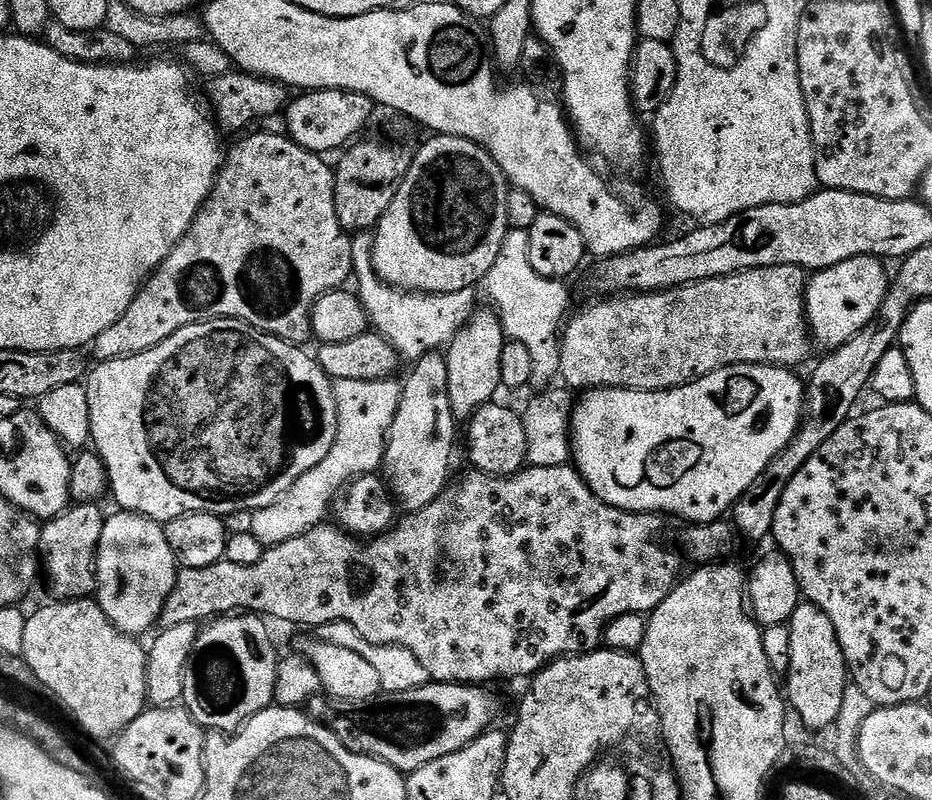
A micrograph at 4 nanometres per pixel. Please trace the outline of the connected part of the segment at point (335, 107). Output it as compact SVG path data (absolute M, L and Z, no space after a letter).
M322 88L297 96L300 97L297 100L295 97L286 109L286 132L295 144L311 152L329 154L347 149L372 120L374 105L366 94L347 92L341 88Z

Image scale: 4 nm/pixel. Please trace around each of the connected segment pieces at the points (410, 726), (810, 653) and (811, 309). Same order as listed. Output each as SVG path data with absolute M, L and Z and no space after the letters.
M429 682L420 688L381 694L375 700L334 700L327 694L321 694L308 701L306 711L312 719L326 726L342 742L342 746L361 752L364 756L373 756L405 774L426 766L446 754L454 754L470 742L477 740L483 732L489 731L500 716L500 704L488 693L484 686L471 684L437 684Z
M801 602L792 617L788 619L787 628L790 630L790 666L786 673L786 700L796 711L796 716L808 728L828 728L835 725L842 709L843 690L850 683L848 664L844 661L842 646L838 642L838 634L834 634L834 622L826 618L826 614L818 606Z
M859 256L846 262L838 262L838 266L825 268L823 272L817 272L809 279L808 289L804 291L804 305L808 311L810 335L819 347L821 344L824 350L841 348L843 344L850 342L850 338L854 338L854 334L858 334L858 330L862 330L862 326L866 326L866 322L870 322L870 318L874 318L874 314L878 314L890 287L890 272L888 276L884 267L886 264L883 259Z

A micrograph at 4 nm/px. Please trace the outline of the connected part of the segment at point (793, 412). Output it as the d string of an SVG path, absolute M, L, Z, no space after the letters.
M735 364L726 366L722 370L714 370L714 374L706 374L702 378L690 381L670 390L661 392L643 392L633 388L590 388L583 393L581 400L574 404L574 439L572 451L574 453L574 467L579 470L584 481L594 490L602 502L627 512L651 512L653 514L667 514L669 517L681 516L688 520L689 525L712 524L715 520L727 517L732 508L754 486L758 474L786 450L786 446L796 436L800 428L800 419L804 417L804 394L806 384L803 379L796 377L797 373L791 368L776 368L772 364Z

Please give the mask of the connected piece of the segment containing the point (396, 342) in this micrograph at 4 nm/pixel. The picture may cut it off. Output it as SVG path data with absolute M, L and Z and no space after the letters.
M360 234L352 241L352 266L354 269L354 280L357 280L356 292L367 310L371 325L387 338L396 348L399 355L409 362L415 362L430 351L440 350L452 343L458 330L464 325L475 311L476 302L472 295L473 291L456 291L454 294L430 295L427 292L404 292L386 283L373 269L372 243L373 237L368 234Z

